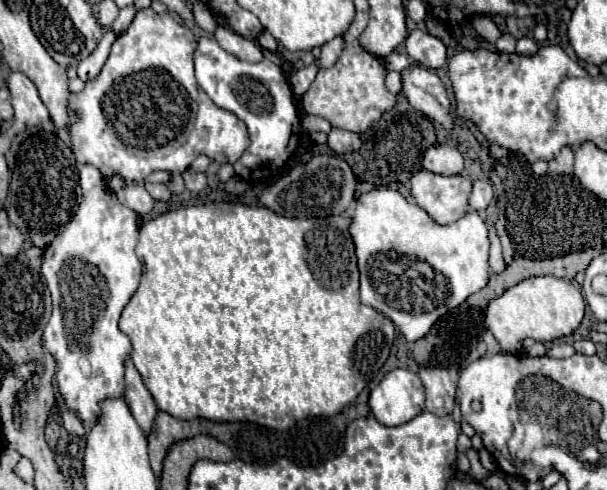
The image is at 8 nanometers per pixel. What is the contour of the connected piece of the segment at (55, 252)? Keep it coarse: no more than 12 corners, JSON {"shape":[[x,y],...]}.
{"shape":[[81,165],[45,249],[43,347],[91,427],[125,393],[139,215]]}

